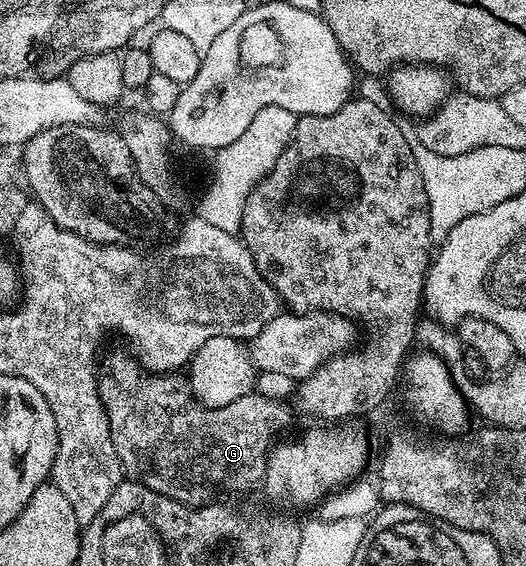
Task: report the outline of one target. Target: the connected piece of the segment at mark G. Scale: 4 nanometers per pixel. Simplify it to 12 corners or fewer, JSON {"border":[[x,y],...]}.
{"border":[[127,350],[97,368],[130,479],[188,506],[266,481],[293,412],[206,408]]}

